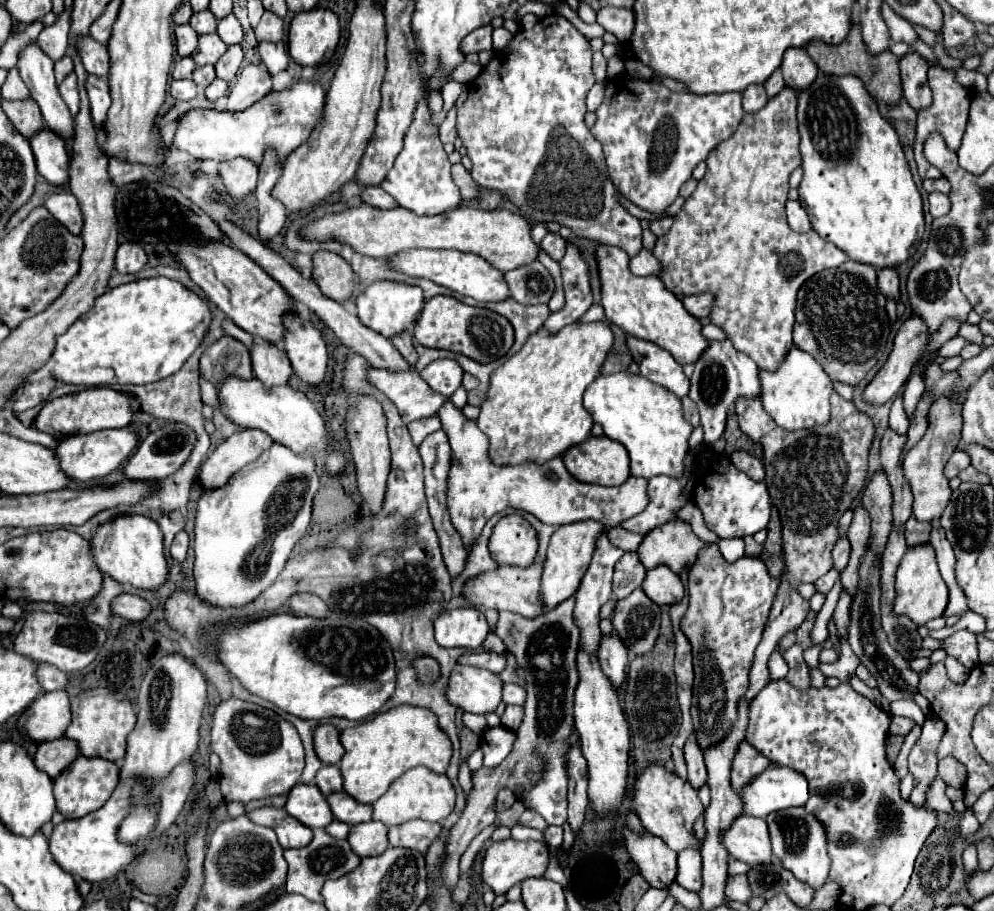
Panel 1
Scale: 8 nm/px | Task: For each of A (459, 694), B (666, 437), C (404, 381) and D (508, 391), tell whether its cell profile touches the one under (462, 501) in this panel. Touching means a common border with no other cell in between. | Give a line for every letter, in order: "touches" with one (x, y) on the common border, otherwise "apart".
A: apart
B: touches (638, 477)
C: touches (442, 405)
D: touches (508, 464)

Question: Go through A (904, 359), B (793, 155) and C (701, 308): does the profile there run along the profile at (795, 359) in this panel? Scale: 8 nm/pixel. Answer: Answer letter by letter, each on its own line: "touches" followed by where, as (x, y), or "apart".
A: apart
B: touches (780, 364)
C: apart

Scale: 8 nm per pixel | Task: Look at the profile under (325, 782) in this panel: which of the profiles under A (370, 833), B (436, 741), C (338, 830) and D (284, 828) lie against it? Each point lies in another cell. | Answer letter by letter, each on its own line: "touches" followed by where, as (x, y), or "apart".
A: apart
B: touches (341, 776)
C: apart
D: apart

